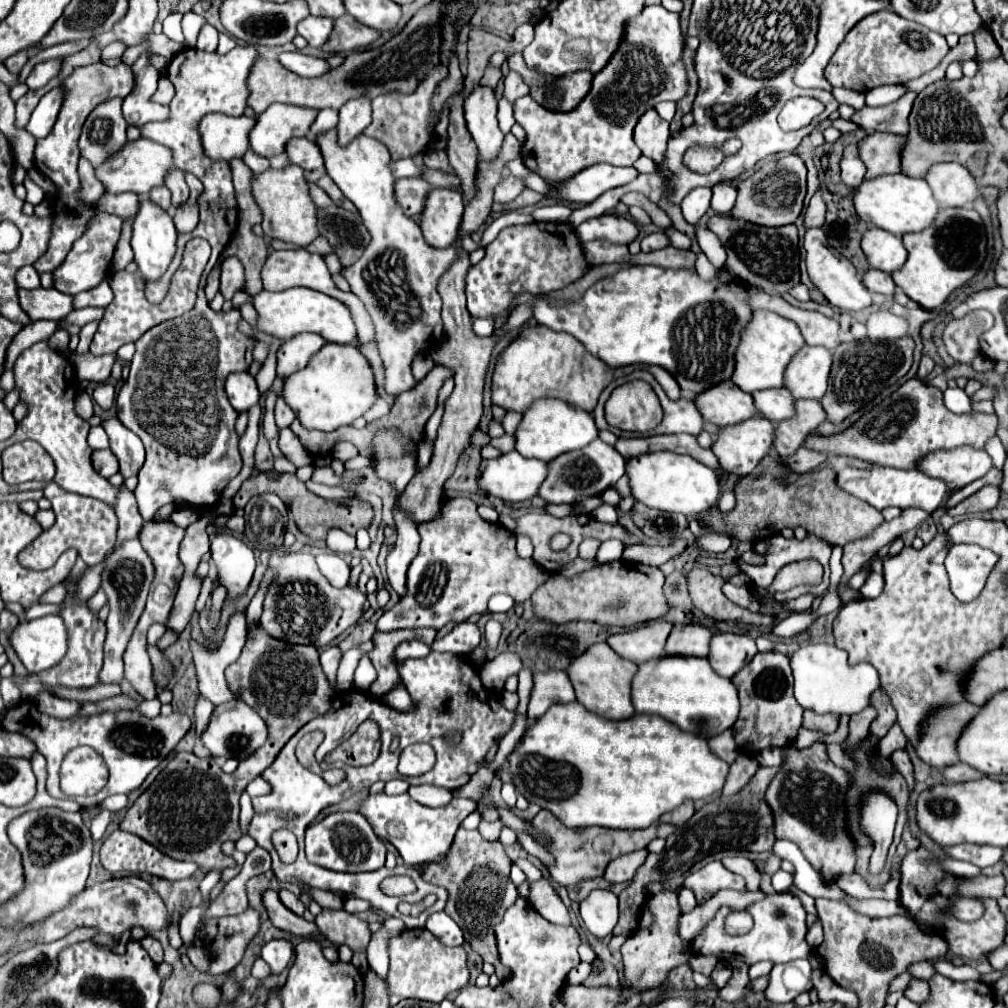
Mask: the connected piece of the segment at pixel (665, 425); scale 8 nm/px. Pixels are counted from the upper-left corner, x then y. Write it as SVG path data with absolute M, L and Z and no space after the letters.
M633 371L631 375L613 381L607 389L611 391L615 385L621 385L623 381L631 381L631 379L643 379L643 381L647 381L655 389L655 393L657 393L657 397L661 401L661 407L663 407L661 425L655 427L655 431L651 431L649 435L665 435L665 433L667 435L669 433L691 433L691 435L699 435L699 431L703 429L703 417L697 411L695 403L693 401L687 401L687 399L679 399L679 401L667 399L667 395L663 393L661 385L655 381L655 377L649 371Z

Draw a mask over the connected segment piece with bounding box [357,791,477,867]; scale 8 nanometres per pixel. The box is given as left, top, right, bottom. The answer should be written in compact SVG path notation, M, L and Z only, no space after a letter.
M381 791L375 795L369 793L357 807L357 813L361 813L369 821L369 825L373 827L373 831L379 839L395 845L399 855L407 861L405 865L411 867L411 865L425 863L425 861L441 863L453 843L455 831L459 829L461 821L475 809L477 809L475 801L461 799L461 797L453 797L453 801L447 803L447 807L431 809L431 807L419 805L415 799L411 799L409 793L387 795Z

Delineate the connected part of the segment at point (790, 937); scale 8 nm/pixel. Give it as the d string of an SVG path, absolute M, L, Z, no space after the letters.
M775 893L775 895L769 895L763 901L751 903L747 907L747 911L753 915L755 927L745 935L731 937L731 935L723 933L723 919L731 913L731 909L719 907L715 917L691 939L693 953L697 953L697 955L715 953L715 955L725 955L725 957L737 957L737 959L741 959L743 963L749 963L749 965L763 961L763 959L769 959L773 963L787 963L787 961L803 959L803 957L809 955L811 947L805 941L805 931L807 931L805 915L807 913L795 897L791 897L787 893Z

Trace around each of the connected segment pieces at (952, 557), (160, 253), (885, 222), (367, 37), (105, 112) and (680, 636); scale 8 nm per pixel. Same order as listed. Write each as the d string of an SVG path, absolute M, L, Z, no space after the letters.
M953 545L947 553L945 567L951 581L951 591L959 601L973 601L987 583L989 573L997 563L997 555L979 545Z
M143 199L139 203L139 211L133 219L131 247L135 253L135 263L139 265L139 271L145 281L159 279L165 273L165 269L171 263L173 253L175 253L175 239L177 239L177 229L173 225L171 215L167 215L167 211L163 211L159 205L151 203L151 199Z
M903 173L897 175L879 175L875 179L863 179L859 187L855 187L853 195L855 211L859 219L863 219L869 225L881 227L889 233L895 235L905 235L905 233L915 233L923 231L929 227L939 211L939 203L933 197L931 187L927 185L925 179L913 179Z
M343 15L343 17L335 19L333 33L321 49L325 53L347 53L347 51L353 51L359 47L367 47L377 37L379 37L379 31L359 23L351 15Z
M115 97L101 103L91 111L79 137L79 151L93 167L101 165L107 155L119 151L125 145L125 119L121 113L123 99Z
M675 625L667 645L665 655L691 655L705 657L709 653L711 631L701 625Z

